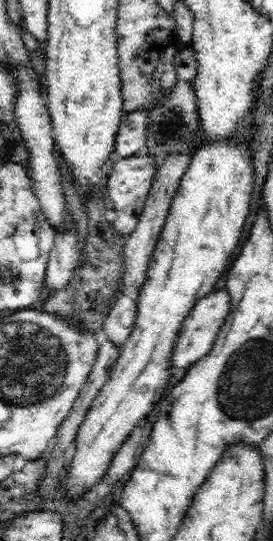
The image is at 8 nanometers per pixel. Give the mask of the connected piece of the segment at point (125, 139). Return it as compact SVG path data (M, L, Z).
M138 109L134 112L123 112L116 132L114 150L120 158L136 155L143 151L148 132L148 110Z

